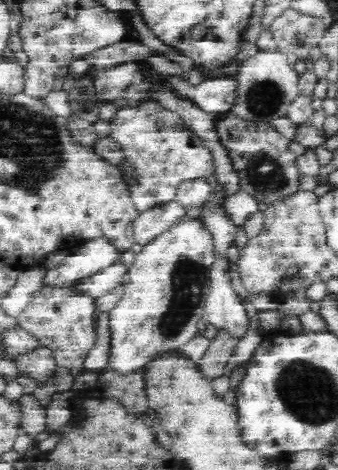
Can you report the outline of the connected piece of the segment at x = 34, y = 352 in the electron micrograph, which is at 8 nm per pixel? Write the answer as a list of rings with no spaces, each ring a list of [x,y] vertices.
[[[38,341],[32,350],[15,355],[13,361],[20,373],[29,374],[40,384],[49,384],[53,379],[56,367],[53,352],[42,341]]]

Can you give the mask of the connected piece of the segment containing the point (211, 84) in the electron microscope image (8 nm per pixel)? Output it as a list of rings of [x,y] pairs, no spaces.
[[[169,76],[169,80],[179,94],[190,98],[206,113],[230,112],[237,106],[239,81],[236,76],[205,77],[192,87],[177,76]]]

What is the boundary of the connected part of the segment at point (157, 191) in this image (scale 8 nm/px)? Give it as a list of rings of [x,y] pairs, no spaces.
[[[148,92],[136,104],[117,106],[116,114],[108,124],[108,138],[111,138],[122,152],[122,160],[115,164],[120,171],[122,182],[128,189],[130,198],[141,213],[158,205],[166,204],[175,198],[176,187],[187,180],[202,179],[215,172],[215,160],[210,149],[204,144],[202,137],[190,128],[184,117],[176,111],[168,110],[157,102]]]

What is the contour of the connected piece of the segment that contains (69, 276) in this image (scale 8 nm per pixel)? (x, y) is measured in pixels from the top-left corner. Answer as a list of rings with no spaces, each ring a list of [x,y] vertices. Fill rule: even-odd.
[[[103,238],[85,241],[77,251],[66,252],[64,260],[46,271],[46,285],[67,287],[76,285],[98,271],[110,266],[120,254]]]

